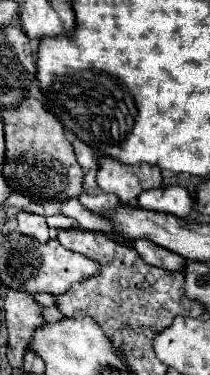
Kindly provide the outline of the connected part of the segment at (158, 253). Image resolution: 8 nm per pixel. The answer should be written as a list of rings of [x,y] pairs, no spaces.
[[[135,240],[133,248],[139,252],[139,256],[149,264],[149,266],[157,266],[157,268],[165,268],[165,270],[179,270],[183,272],[187,260],[181,258],[179,254],[173,254],[165,248],[159,248],[157,244],[149,242],[149,240]]]

